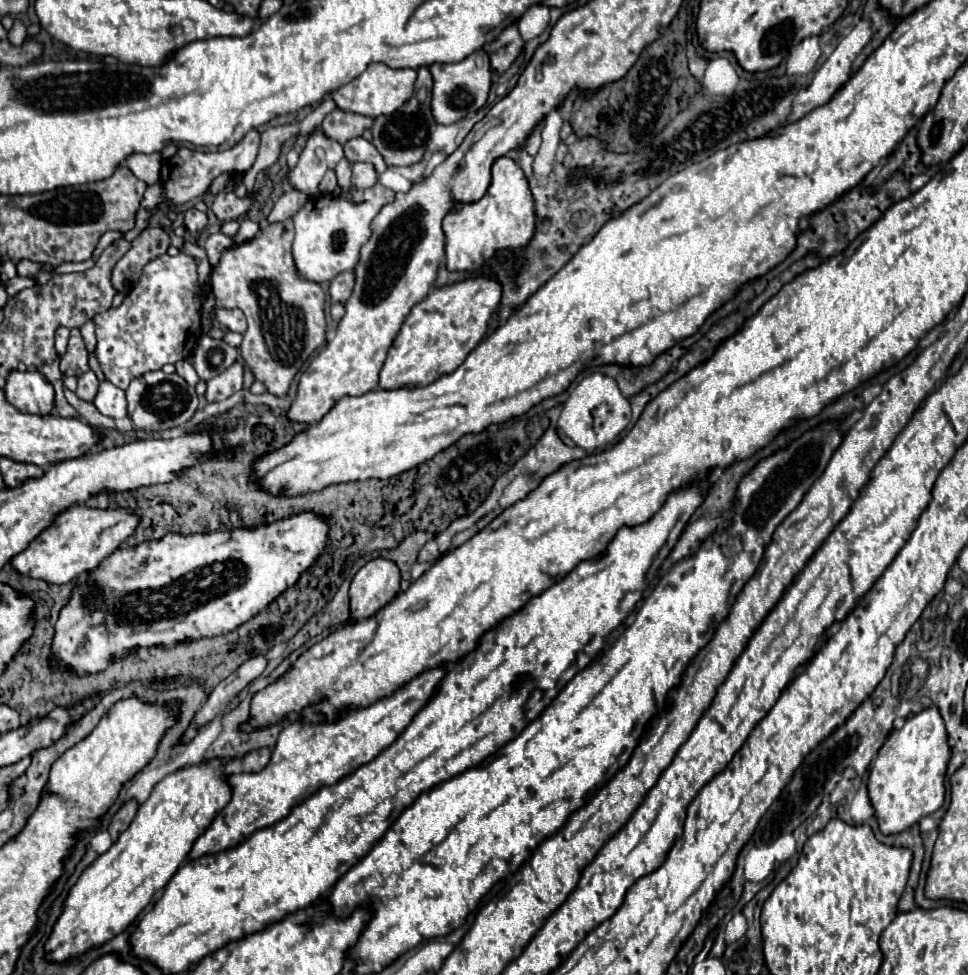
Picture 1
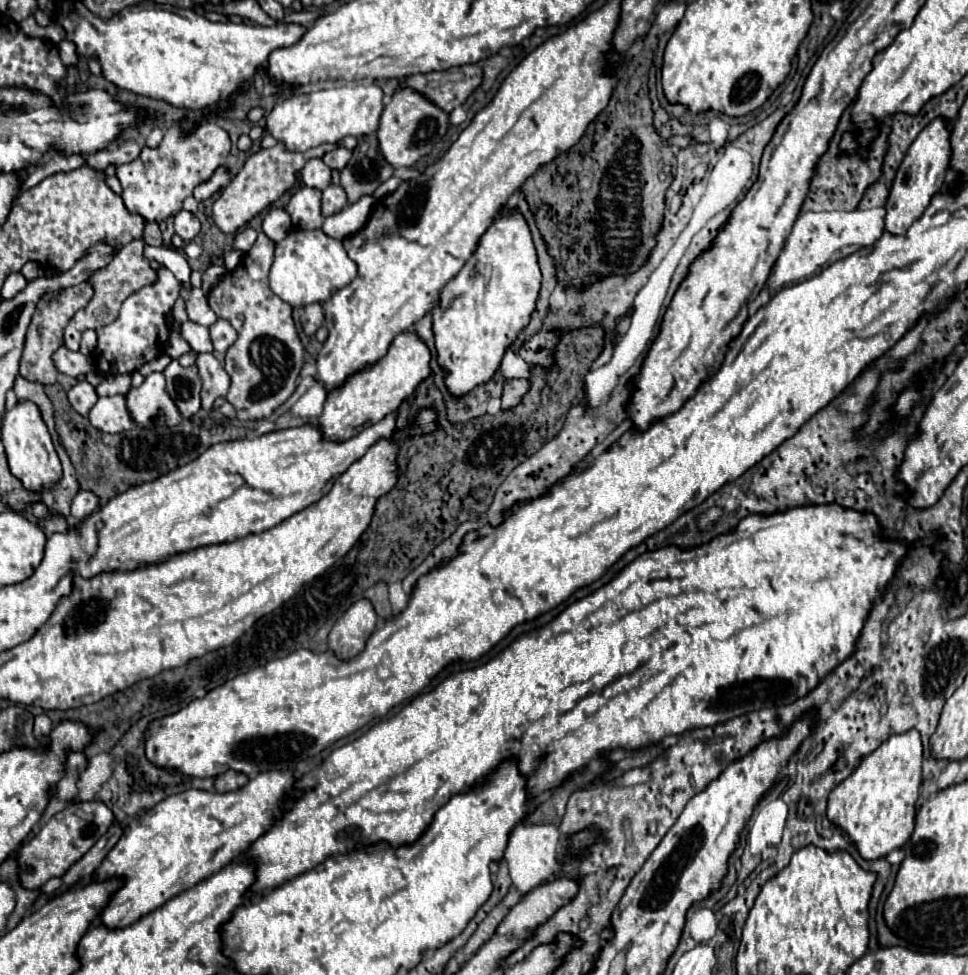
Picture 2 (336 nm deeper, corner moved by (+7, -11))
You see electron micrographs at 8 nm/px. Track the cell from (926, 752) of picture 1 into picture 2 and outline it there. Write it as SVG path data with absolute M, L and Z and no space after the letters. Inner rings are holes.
M910 729L906 733L892 735L874 753L862 759L856 771L830 793L826 815L832 823L836 823L850 835L850 839L856 843L858 853L864 859L880 859L886 857L892 849L902 847L910 839L914 831L916 801L920 795L920 787L922 787L922 741L920 733L916 729Z

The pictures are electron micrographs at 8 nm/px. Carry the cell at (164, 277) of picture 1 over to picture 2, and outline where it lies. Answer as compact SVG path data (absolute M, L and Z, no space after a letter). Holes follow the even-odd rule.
M160 267L156 271L156 281L142 287L138 293L132 293L120 309L120 315L114 323L96 329L98 333L98 345L92 353L92 361L96 369L104 375L124 375L138 371L144 363L156 359L164 353L170 327L168 327L168 311L172 309L174 301L180 297L180 283L174 277L172 271L166 267Z

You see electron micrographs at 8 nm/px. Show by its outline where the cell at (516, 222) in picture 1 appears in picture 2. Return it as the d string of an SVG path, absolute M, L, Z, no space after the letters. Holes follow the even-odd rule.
M502 207L466 265L442 287L438 305L432 309L438 363L448 371L446 385L452 395L466 395L496 373L506 347L530 321L540 279L538 257L526 219L520 211Z

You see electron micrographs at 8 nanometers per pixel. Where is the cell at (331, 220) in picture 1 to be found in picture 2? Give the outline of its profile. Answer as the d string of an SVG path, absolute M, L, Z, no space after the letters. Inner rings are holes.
M294 229L276 245L276 257L270 267L270 289L292 307L302 307L310 303L326 301L334 291L346 287L350 279L358 273L354 261L346 255L342 241L328 237L322 229L302 231Z

